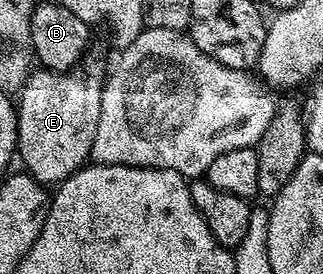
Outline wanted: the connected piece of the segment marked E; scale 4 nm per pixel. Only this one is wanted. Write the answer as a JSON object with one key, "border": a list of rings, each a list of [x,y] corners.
{"border":[[[87,63],[77,65],[71,71],[33,70],[18,92],[18,159],[24,162],[23,170],[41,185],[59,185],[89,162],[94,133],[98,133],[98,117],[102,113],[106,67],[100,63]]]}

